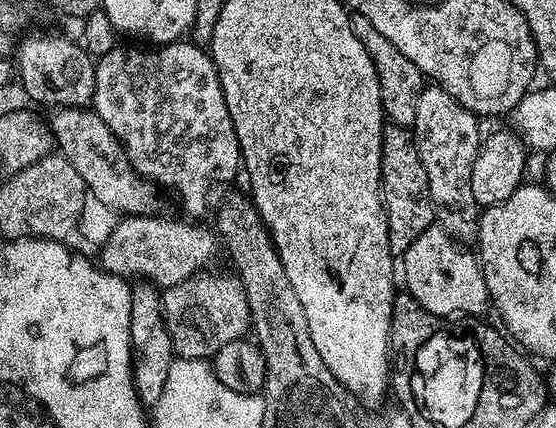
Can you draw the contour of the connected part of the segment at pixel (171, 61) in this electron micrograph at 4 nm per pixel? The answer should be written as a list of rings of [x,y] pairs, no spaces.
[[[188,40],[144,49],[148,50],[132,50],[124,55],[120,48],[115,48],[98,58],[91,109],[122,143],[128,163],[141,178],[176,194],[186,213],[204,214],[208,205],[209,210],[213,205],[212,189],[234,181],[236,173],[239,175],[242,170],[238,136],[226,108],[216,66],[207,49],[199,50]]]

